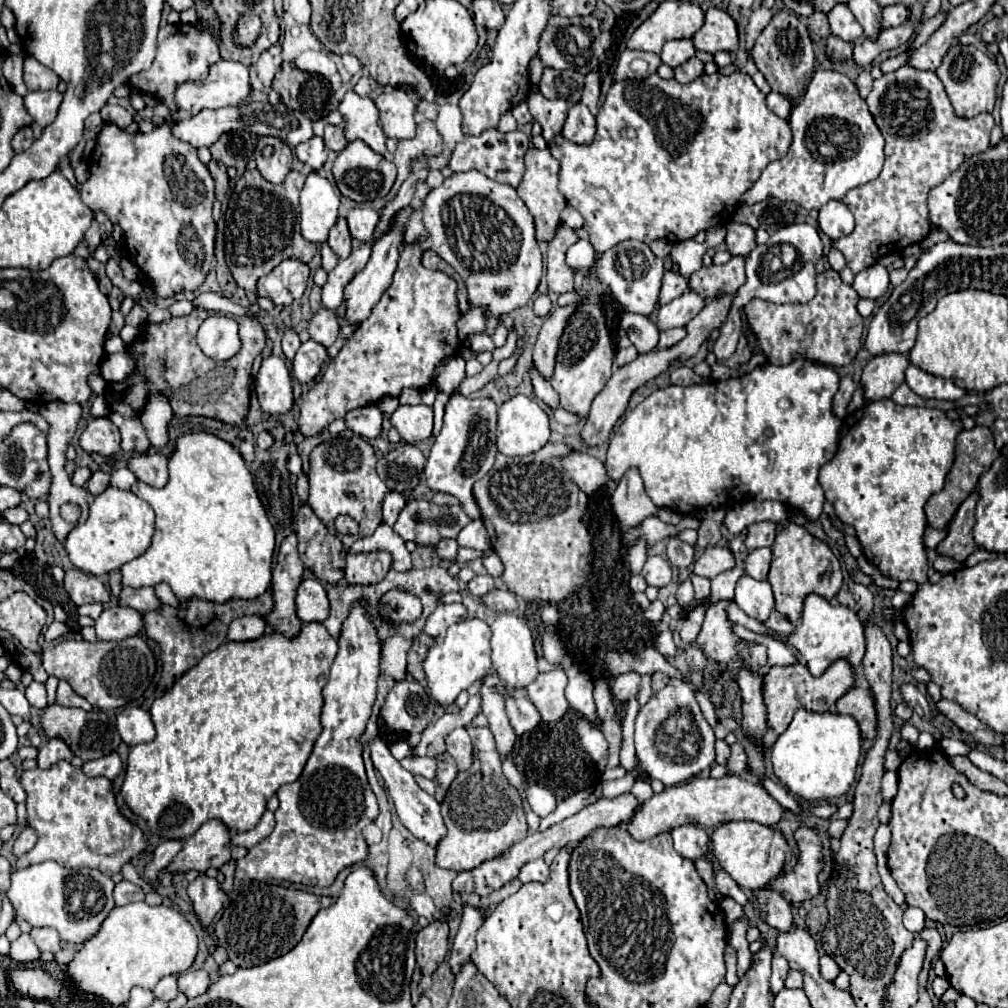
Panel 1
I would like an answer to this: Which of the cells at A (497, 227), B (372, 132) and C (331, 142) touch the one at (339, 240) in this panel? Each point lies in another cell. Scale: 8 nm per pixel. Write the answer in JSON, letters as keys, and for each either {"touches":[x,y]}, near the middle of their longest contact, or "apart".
{"A":"apart","B":"apart","C":"apart"}

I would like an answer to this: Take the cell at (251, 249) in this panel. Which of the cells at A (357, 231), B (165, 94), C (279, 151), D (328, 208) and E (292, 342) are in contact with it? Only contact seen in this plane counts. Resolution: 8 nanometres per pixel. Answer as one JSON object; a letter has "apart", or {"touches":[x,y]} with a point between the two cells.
{"A":"apart","B":"apart","C":{"touches":[270,181]},"D":{"touches":[299,213]},"E":"apart"}

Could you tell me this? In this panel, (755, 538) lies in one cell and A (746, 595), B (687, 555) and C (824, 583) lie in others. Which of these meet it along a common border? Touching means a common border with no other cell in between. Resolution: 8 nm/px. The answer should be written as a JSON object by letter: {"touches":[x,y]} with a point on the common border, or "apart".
{"A":"apart","B":"apart","C":{"touches":[775,536]}}

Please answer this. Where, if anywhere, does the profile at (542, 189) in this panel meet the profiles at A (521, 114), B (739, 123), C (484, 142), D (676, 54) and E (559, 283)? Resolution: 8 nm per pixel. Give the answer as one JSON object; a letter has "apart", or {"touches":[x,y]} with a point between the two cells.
{"A":"apart","B":{"touches":[558,175]},"C":{"touches":[524,165]},"D":"apart","E":{"touches":[554,233]}}

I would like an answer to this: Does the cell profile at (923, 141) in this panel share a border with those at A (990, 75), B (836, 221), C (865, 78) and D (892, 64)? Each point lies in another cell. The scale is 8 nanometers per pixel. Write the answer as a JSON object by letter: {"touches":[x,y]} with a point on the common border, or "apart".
{"A":{"touches":[951,103]},"B":{"touches":[853,221]},"C":{"touches":[870,90]},"D":{"touches":[894,70]}}

